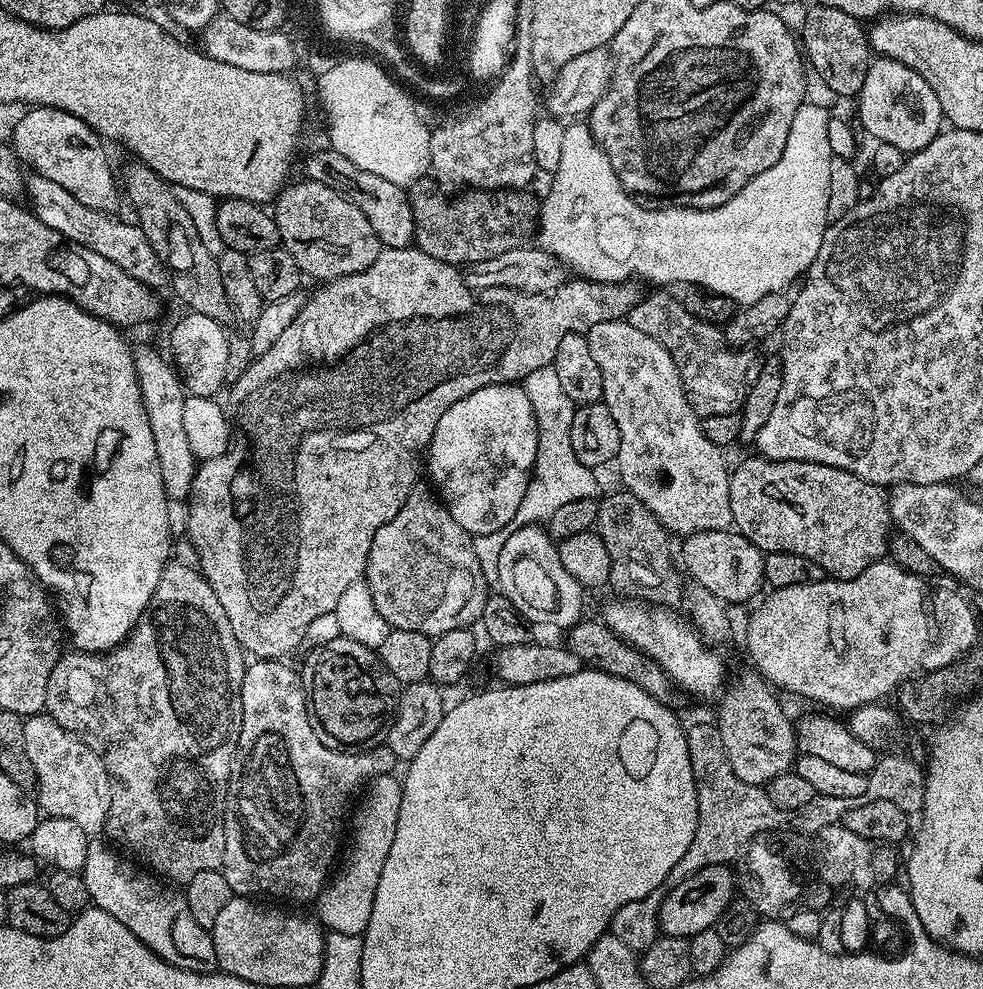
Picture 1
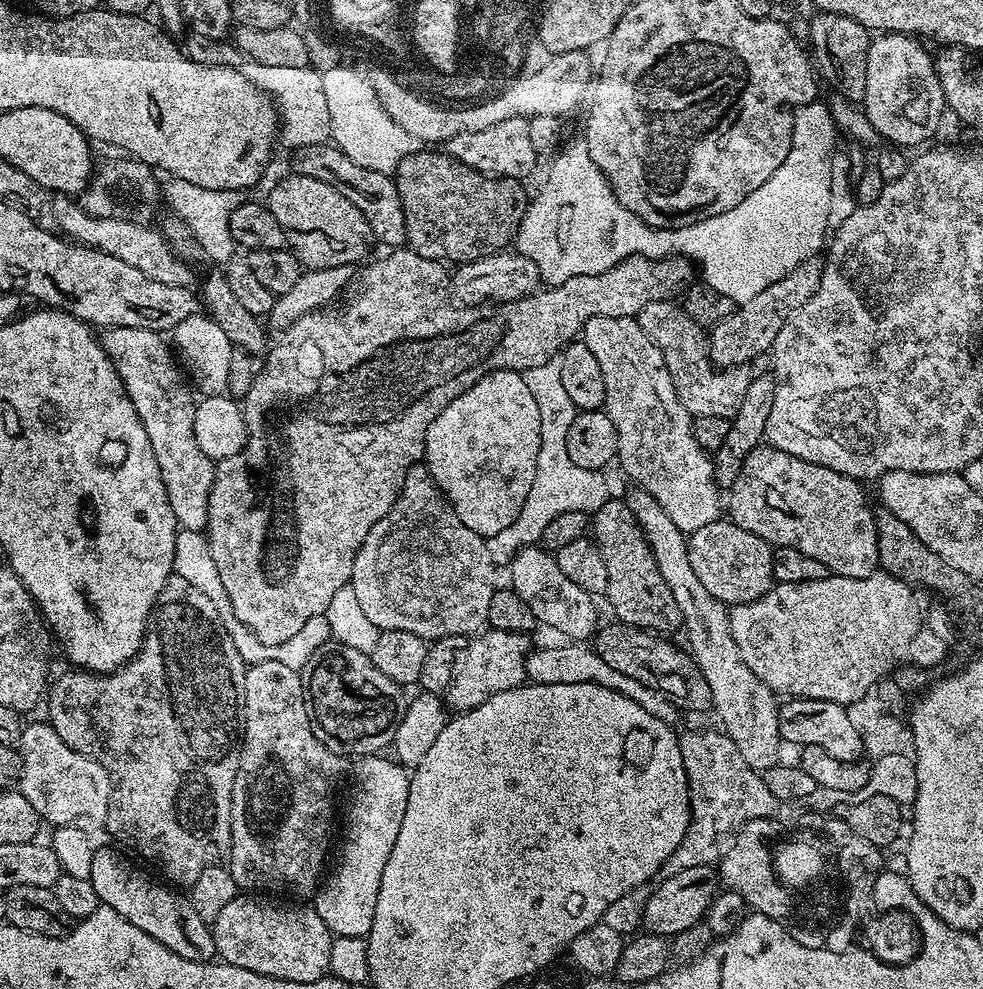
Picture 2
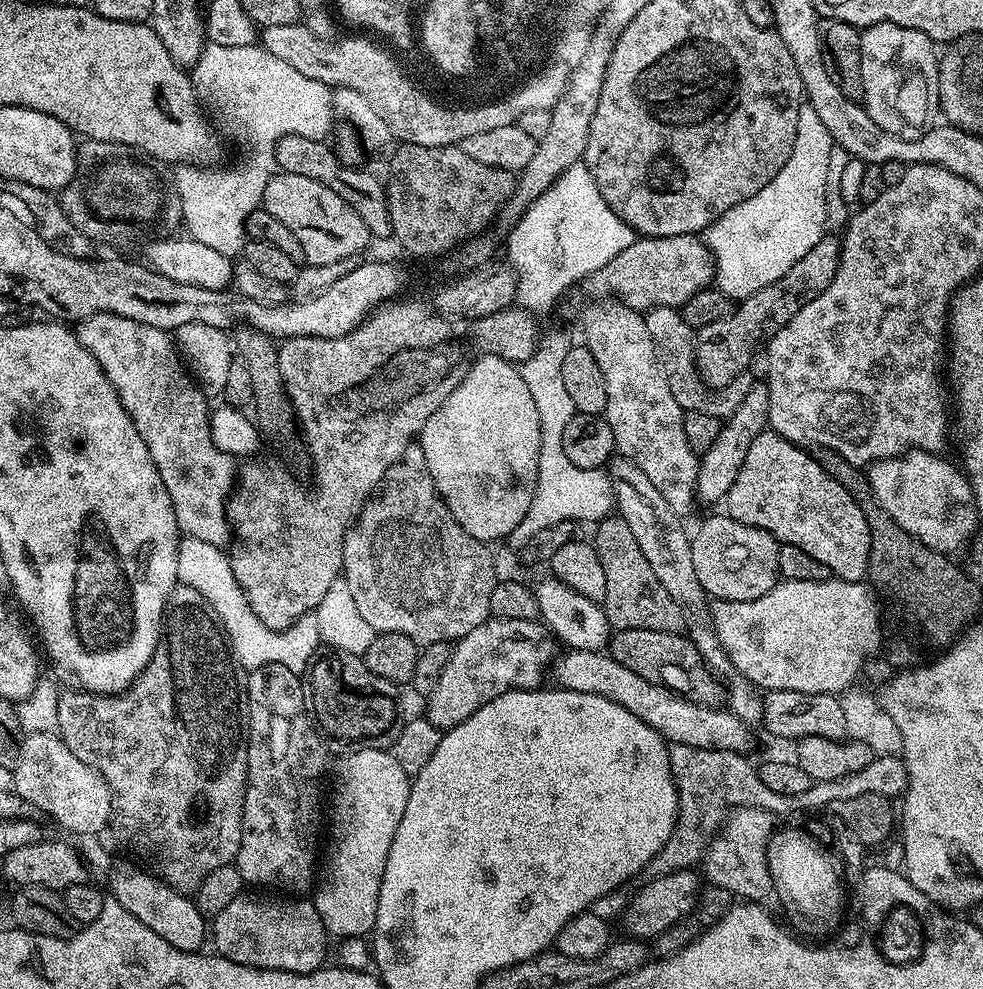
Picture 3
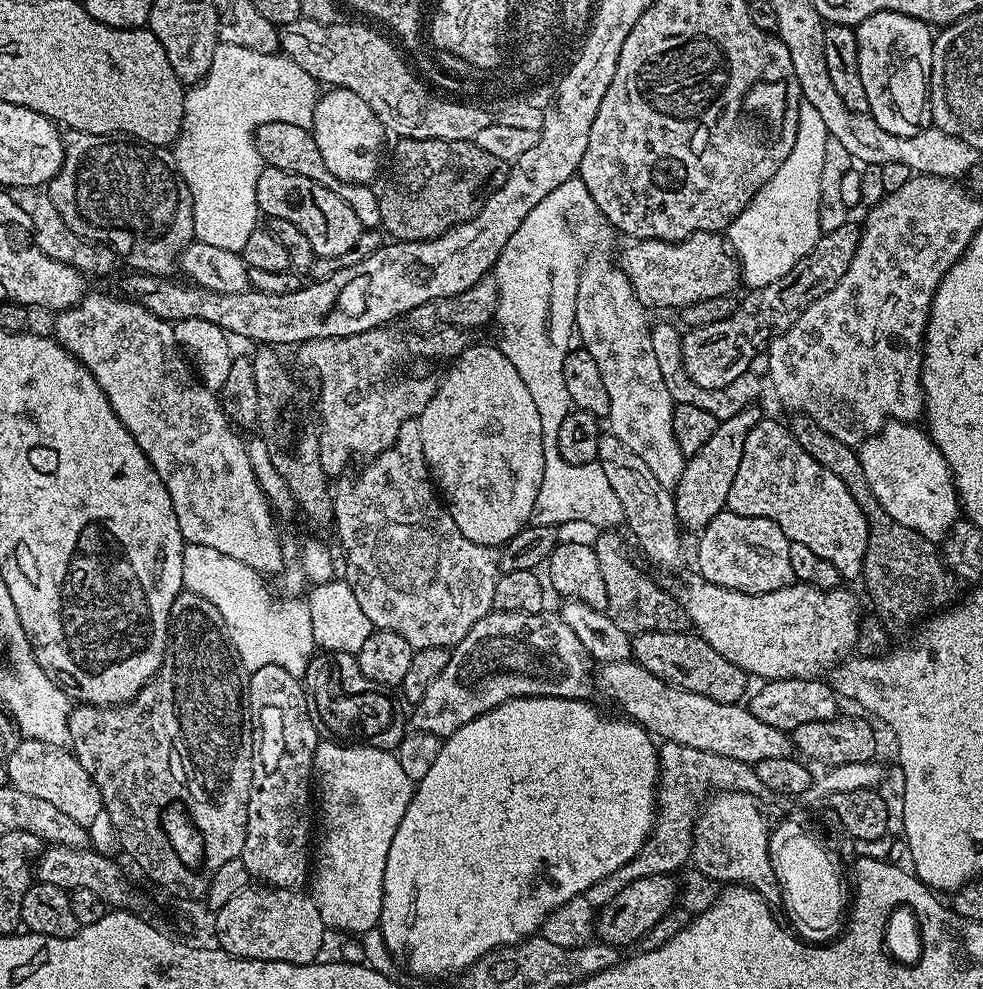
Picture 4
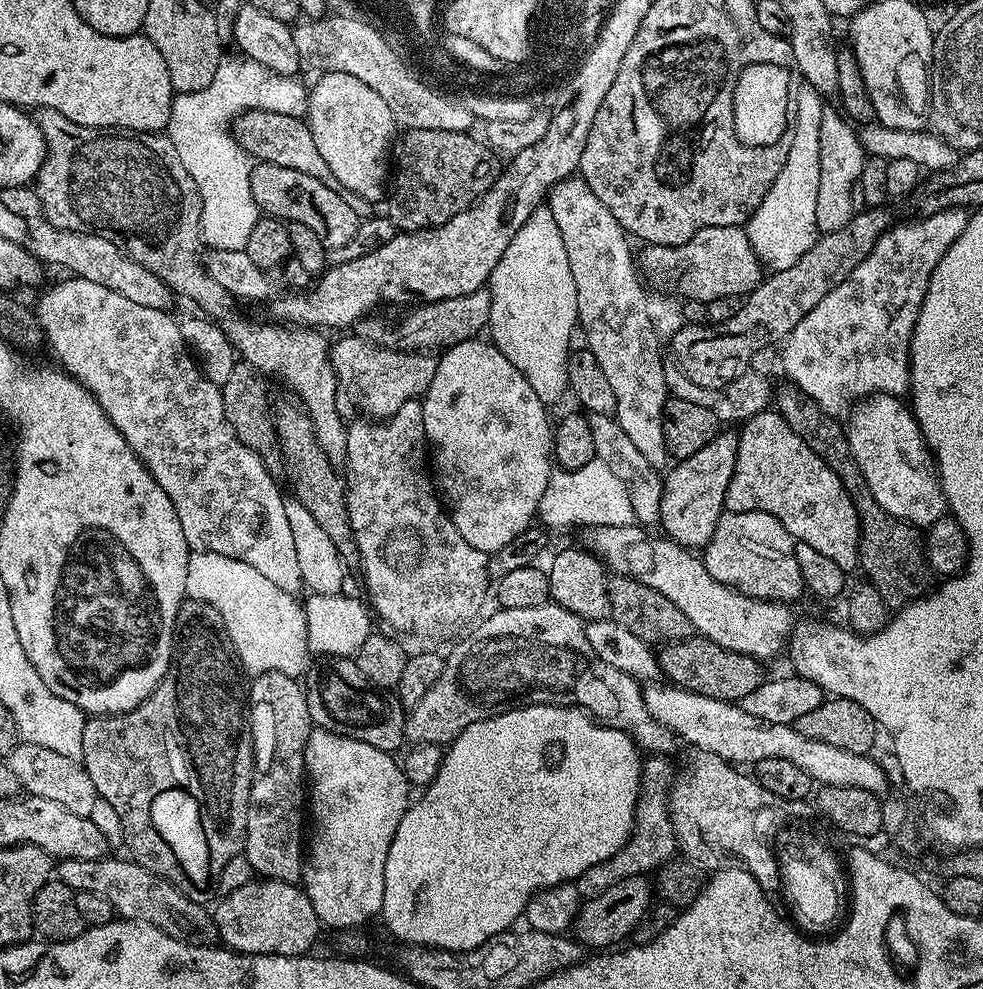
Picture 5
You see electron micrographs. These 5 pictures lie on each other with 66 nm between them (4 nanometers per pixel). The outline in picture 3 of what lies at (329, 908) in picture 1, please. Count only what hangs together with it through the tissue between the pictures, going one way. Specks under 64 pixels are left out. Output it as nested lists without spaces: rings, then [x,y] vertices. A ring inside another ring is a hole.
[[[357,748],[344,754],[340,760],[340,765],[336,768],[336,793],[332,796],[332,841],[328,844],[328,865],[324,868],[324,877],[319,877],[315,885],[314,903],[321,915],[322,922],[325,923],[325,930],[336,938],[364,938],[369,935],[378,918],[378,894],[382,886],[382,874],[386,870],[386,858],[390,854],[390,842],[394,842],[394,834],[398,830],[398,822],[402,822],[402,813],[406,810],[406,798],[410,798],[412,780],[402,766],[398,766],[395,755],[391,751],[383,748]]]

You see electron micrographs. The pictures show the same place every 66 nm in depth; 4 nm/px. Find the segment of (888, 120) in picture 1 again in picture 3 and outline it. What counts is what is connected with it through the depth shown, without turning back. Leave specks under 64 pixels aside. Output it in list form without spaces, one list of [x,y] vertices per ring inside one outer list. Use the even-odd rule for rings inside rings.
[[[878,22],[863,29],[862,46],[863,106],[886,130],[907,140],[916,140],[934,127],[935,116],[940,112],[940,95],[936,92],[938,78],[938,48],[922,30],[898,26],[894,22]]]

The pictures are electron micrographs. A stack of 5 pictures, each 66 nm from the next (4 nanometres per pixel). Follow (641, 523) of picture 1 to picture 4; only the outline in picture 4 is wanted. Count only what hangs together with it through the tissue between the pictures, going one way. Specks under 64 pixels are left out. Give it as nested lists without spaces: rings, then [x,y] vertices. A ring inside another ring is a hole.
[[[604,530],[594,540],[598,554],[598,567],[606,581],[606,609],[608,616],[622,630],[629,634],[638,632],[686,632],[689,631],[688,615],[680,605],[679,599],[672,596],[656,580],[651,580],[638,565],[632,561],[633,549],[629,541],[619,536],[619,531]]]

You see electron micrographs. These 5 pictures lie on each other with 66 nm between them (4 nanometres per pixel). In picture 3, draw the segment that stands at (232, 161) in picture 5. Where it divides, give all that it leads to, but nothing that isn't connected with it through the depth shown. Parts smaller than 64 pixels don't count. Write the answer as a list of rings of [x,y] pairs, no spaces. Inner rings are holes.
[[[205,43],[204,53],[198,58],[196,64],[191,65],[190,68],[190,79],[193,88],[196,89],[197,97],[205,105],[209,104],[230,127],[236,128],[238,135],[244,139],[244,157],[237,162],[233,168],[208,168],[212,166],[180,166],[175,169],[176,172],[176,184],[174,183],[174,191],[178,194],[180,199],[180,218],[183,227],[186,229],[188,227],[187,235],[193,240],[198,242],[203,242],[206,246],[210,246],[213,250],[218,250],[218,254],[226,254],[233,258],[239,257],[244,251],[244,245],[246,243],[246,237],[244,234],[244,223],[246,218],[255,208],[261,207],[264,203],[264,191],[266,190],[266,182],[274,174],[274,169],[276,168],[276,158],[274,155],[274,145],[278,139],[277,133],[281,131],[280,123],[288,116],[288,104],[296,104],[299,100],[305,100],[308,103],[308,109],[305,110],[304,116],[308,119],[308,128],[306,128],[306,135],[312,140],[323,140],[327,141],[328,131],[332,128],[332,116],[334,117],[334,92],[331,87],[323,84],[320,81],[312,81],[307,76],[303,75],[301,71],[294,70],[293,66],[289,63],[284,62],[280,58],[276,58],[273,54],[268,53],[264,47],[261,47],[259,43],[251,44],[250,46],[218,46],[217,44]]]

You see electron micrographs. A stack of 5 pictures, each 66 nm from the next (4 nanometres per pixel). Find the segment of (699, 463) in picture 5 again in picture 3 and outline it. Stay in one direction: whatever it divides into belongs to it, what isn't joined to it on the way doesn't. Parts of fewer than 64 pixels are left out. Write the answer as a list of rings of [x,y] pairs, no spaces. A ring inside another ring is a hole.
[[[753,383],[750,394],[742,398],[738,410],[730,414],[721,423],[718,438],[714,438],[714,446],[700,456],[700,469],[696,479],[696,500],[704,504],[716,504],[727,497],[730,486],[734,486],[734,478],[738,478],[738,470],[742,470],[742,462],[750,451],[754,438],[768,428],[768,415],[770,414],[770,390],[767,383]]]

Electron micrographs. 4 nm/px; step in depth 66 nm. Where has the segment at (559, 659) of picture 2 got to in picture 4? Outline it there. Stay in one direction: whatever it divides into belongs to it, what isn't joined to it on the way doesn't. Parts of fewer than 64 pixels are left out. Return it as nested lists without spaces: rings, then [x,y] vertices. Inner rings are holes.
[[[635,659],[600,664],[598,680],[599,676],[601,690],[613,696],[624,707],[623,715],[641,724],[648,733],[661,741],[694,746],[694,750],[722,754],[753,766],[762,762],[762,758],[789,755],[789,733],[774,726],[766,726],[766,722],[754,718],[754,714],[743,703],[723,704],[714,702],[714,698],[702,698],[702,694],[682,692],[673,684],[667,684],[665,680],[650,674],[650,670],[636,663]]]

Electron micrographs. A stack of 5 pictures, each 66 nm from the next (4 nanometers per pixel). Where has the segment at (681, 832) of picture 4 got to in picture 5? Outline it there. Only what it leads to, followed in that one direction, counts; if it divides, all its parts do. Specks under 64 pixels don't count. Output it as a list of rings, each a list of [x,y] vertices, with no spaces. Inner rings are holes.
[[[652,754],[643,761],[640,797],[636,803],[636,822],[632,825],[632,837],[624,843],[622,850],[618,850],[618,854],[598,866],[590,866],[590,870],[586,870],[575,880],[581,897],[602,894],[602,890],[610,890],[610,886],[626,882],[626,878],[655,873],[677,855],[678,845],[672,825],[672,813],[668,811],[668,793],[672,790],[674,772],[672,776],[672,764],[668,760],[671,759],[667,755]]]

